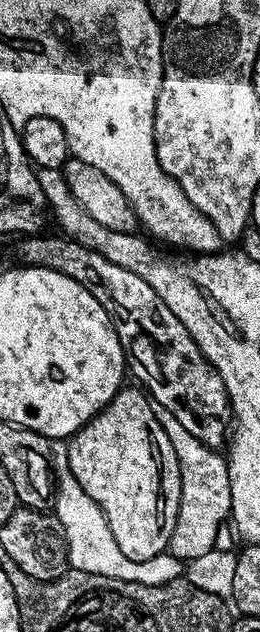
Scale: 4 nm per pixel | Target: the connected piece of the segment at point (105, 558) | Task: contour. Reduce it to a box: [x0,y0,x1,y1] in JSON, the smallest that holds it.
[46,439,183,586]

